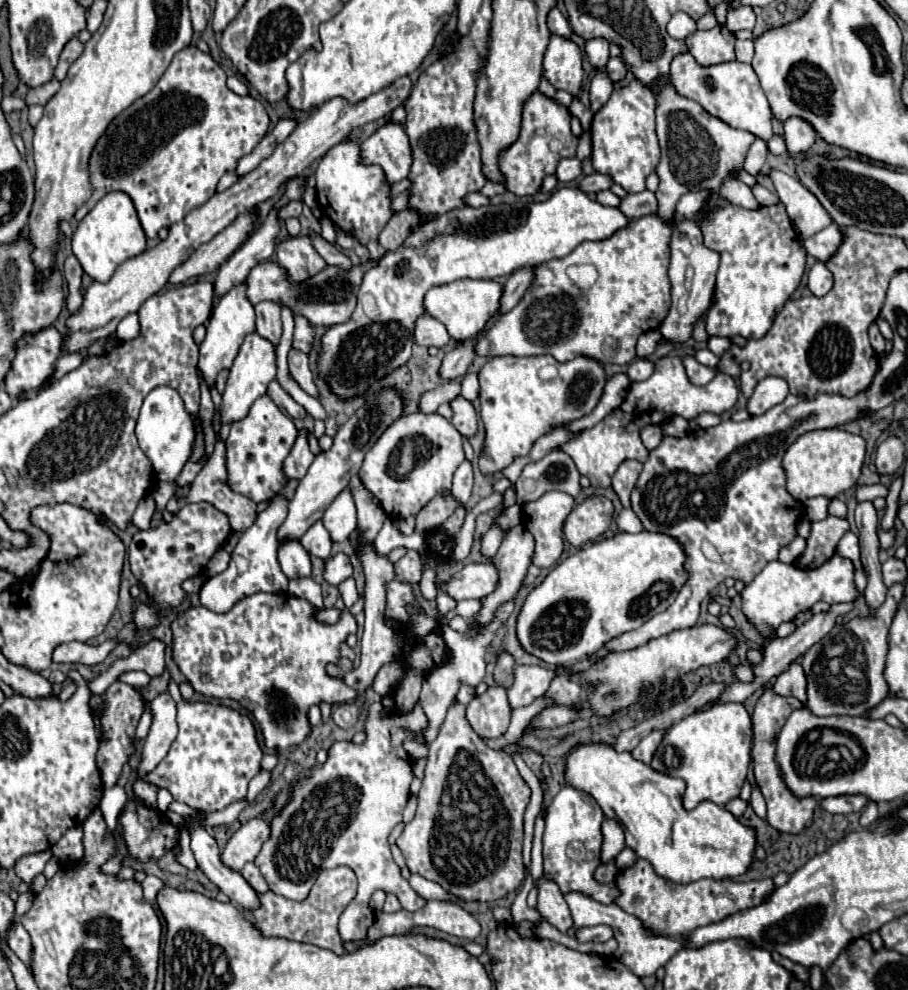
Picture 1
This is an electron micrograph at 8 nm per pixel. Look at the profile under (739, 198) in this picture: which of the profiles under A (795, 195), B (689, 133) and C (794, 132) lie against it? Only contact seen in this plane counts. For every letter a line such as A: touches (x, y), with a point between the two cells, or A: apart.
A: apart
B: touches (723, 179)
C: apart

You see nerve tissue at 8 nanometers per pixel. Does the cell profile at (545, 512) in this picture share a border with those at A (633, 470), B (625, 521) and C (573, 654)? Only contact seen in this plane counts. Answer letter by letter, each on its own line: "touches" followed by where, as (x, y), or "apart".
A: apart
B: apart
C: touches (557, 562)

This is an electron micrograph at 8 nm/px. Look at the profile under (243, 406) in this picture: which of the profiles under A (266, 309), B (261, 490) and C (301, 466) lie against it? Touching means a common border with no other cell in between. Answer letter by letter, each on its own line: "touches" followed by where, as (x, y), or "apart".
A: touches (265, 338)
B: touches (249, 409)
C: apart

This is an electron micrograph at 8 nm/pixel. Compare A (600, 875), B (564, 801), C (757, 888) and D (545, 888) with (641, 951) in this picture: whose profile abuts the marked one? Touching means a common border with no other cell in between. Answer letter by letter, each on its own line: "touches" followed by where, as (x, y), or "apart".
A: apart
B: touches (589, 896)
C: touches (645, 926)
D: touches (568, 908)

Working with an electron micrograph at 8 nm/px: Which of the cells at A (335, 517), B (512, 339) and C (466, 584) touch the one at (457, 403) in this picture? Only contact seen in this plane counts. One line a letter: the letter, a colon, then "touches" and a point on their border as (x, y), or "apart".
A: apart
B: apart
C: apart

